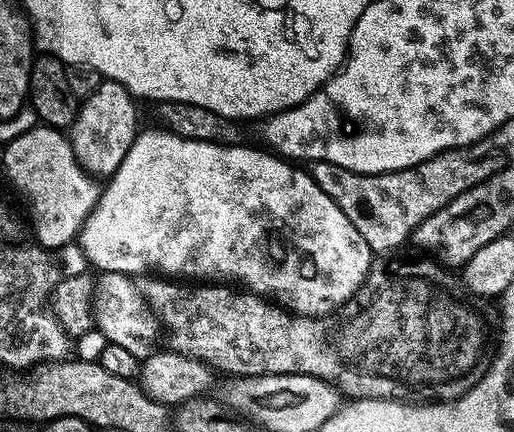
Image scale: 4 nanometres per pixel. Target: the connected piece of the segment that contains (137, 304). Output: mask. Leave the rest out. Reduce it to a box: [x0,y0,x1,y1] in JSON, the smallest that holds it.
[94,272,161,359]

